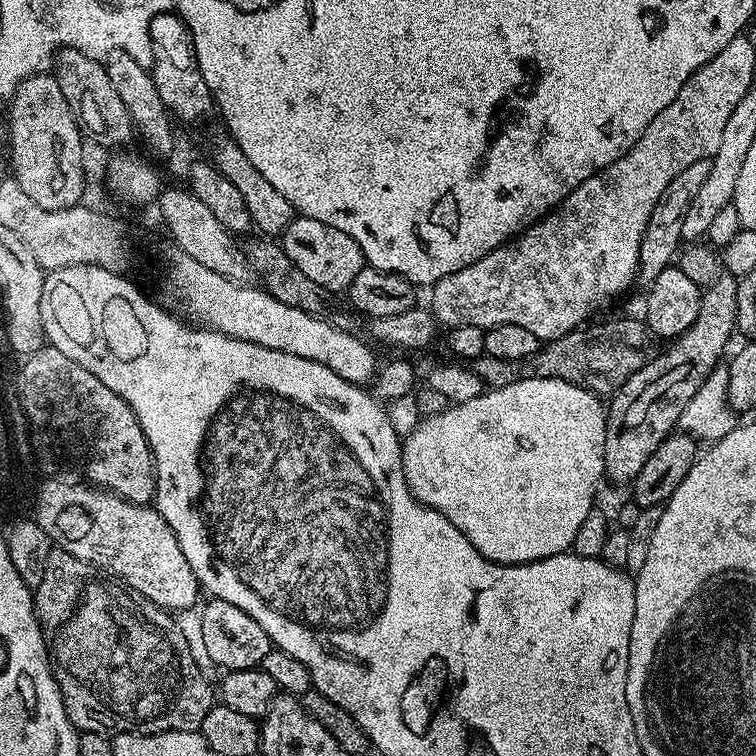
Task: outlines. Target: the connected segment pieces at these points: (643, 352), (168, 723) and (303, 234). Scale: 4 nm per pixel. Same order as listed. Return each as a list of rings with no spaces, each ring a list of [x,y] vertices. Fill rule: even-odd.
[[[640,318],[608,320],[593,332],[588,331],[577,330],[557,340],[549,340],[537,352],[530,354],[530,358],[494,358],[485,354],[471,361],[470,367],[488,388],[514,386],[514,382],[530,378],[554,378],[585,388],[601,398],[608,398],[624,385],[630,374],[648,364],[650,333]]]
[[[53,547],[52,553],[49,554],[42,582],[38,583],[34,589],[34,603],[36,621],[40,623],[40,628],[44,631],[44,638],[50,649],[50,663],[56,674],[56,685],[60,688],[62,702],[66,706],[66,714],[77,730],[80,732],[107,730],[112,734],[136,732],[139,736],[153,736],[156,732],[199,732],[206,714],[214,707],[214,688],[213,685],[212,688],[208,685],[209,677],[203,676],[198,670],[194,658],[190,658],[190,646],[186,646],[186,638],[182,638],[179,623],[172,622],[164,628],[165,609],[157,608],[145,596],[133,594],[123,583],[113,582],[111,579],[97,574],[86,562],[74,558],[66,550],[57,547]]]
[[[296,214],[282,233],[282,247],[286,258],[306,274],[318,286],[322,286],[325,292],[335,294],[343,293],[354,282],[358,270],[366,266],[366,261],[358,242],[345,234],[343,230],[334,230],[334,226],[326,226],[326,222],[318,222],[318,218],[306,218]]]

